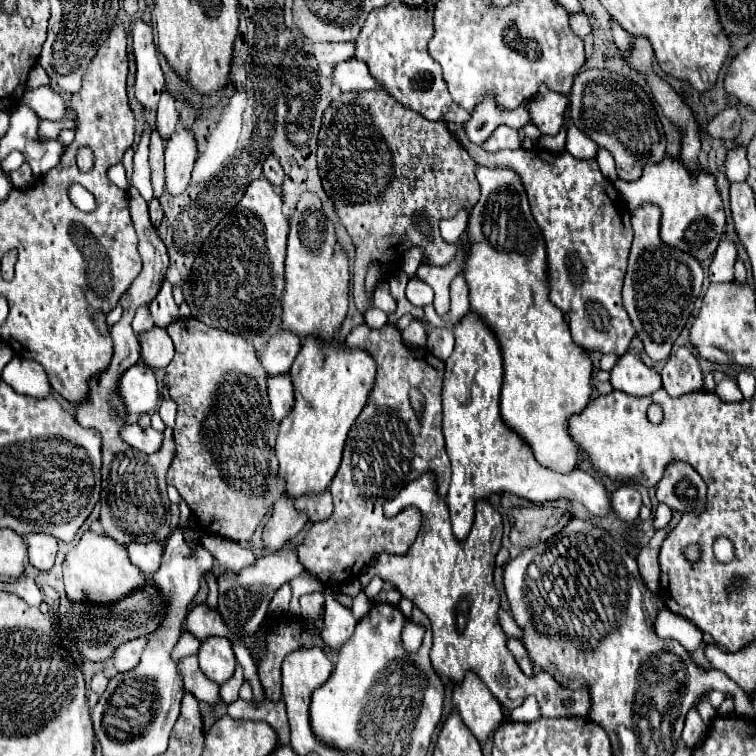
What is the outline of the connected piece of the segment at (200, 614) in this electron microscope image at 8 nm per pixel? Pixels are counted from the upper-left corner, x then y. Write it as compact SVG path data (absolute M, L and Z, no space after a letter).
M206 604L194 606L194 608L188 612L184 624L186 624L186 630L188 630L192 636L196 636L198 640L206 640L206 638L210 638L210 636L226 636L226 638L230 638L230 640L234 638L234 636L230 634L230 630L224 626L222 616L220 616L218 612L214 612L214 610L210 610Z

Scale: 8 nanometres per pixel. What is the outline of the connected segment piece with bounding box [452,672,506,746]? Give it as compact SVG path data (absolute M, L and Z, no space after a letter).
M468 672L462 684L454 686L452 702L480 746L484 746L494 736L496 728L506 722L500 702L474 672Z

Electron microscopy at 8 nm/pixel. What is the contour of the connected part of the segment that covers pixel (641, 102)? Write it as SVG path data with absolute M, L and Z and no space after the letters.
M584 70L574 78L572 92L572 122L592 138L600 148L606 148L616 160L620 180L636 180L646 164L658 164L664 158L666 138L662 122L650 96L632 78L610 70Z

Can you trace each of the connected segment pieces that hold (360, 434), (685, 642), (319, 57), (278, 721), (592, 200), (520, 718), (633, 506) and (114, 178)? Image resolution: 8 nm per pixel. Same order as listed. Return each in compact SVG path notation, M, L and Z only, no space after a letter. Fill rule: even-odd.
M366 324L356 326L350 336L346 338L346 348L364 348L376 362L376 380L374 388L368 396L368 402L360 416L356 418L354 426L348 432L348 440L344 446L344 458L340 464L340 470L332 482L332 500L334 500L334 514L310 528L304 542L298 546L298 560L306 568L306 572L320 582L328 586L340 586L342 582L358 578L362 568L368 566L370 560L374 560L378 554L404 554L416 540L422 524L422 514L418 508L408 506L394 518L382 516L382 504L392 500L404 484L420 478L426 472L434 472L437 479L438 495L444 500L447 496L448 482L450 482L450 460L444 450L444 436L442 436L442 374L444 374L444 362L438 360L428 348L412 348L404 344L400 332L386 324L380 330L372 330ZM416 388L424 394L424 400L428 402L428 420L420 420L414 414L414 408L410 404L410 390Z
M668 608L661 611L656 618L656 634L660 638L672 638L680 642L690 654L698 650L702 644L702 632L682 616L670 612Z
M322 42L314 46L314 58L318 64L336 64L340 60L348 60L354 58L354 42L346 42L346 44L330 44L330 42Z
M264 698L260 704L256 702L246 702L246 700L236 700L228 706L228 716L232 718L248 718L248 720L262 720L268 722L276 736L278 744L290 744L290 730L288 730L288 718L286 718L286 706L282 700L272 702Z
M448 124L448 130L478 164L488 166L488 168L508 168L520 176L524 190L528 194L528 200L530 200L530 210L546 242L550 302L568 316L572 340L586 352L602 352L602 354L618 354L618 356L626 354L630 340L634 338L634 328L622 306L620 292L622 292L628 252L632 244L630 212L626 206L622 210L622 196L616 192L612 182L608 182L602 176L598 162L594 158L576 160L566 150L560 154L554 154L548 150L518 148L518 150L500 150L500 152L490 154L482 150L480 146L472 144L468 136L464 136L464 128L460 124Z
M524 702L520 708L514 710L514 714L510 714L510 718L514 722L532 722L536 718L540 718L540 706L538 702Z
M620 486L612 492L612 512L620 522L634 522L642 508L640 492L634 486Z
M117 163L110 167L107 171L107 176L111 182L123 190L127 190L129 182L126 177L126 172L121 163Z

